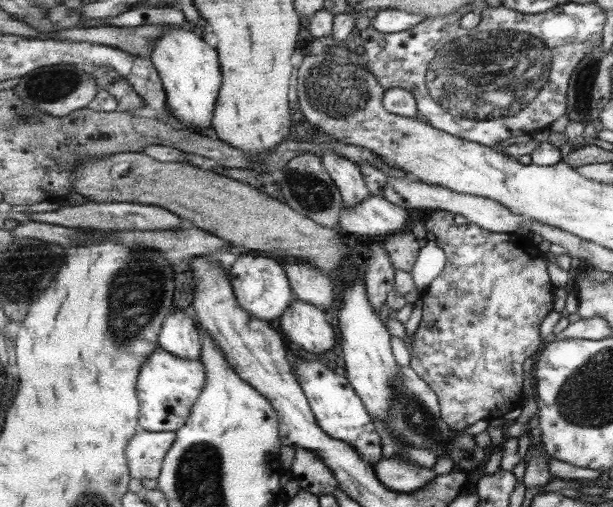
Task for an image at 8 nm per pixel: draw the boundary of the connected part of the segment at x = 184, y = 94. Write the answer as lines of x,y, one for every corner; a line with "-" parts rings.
162,25
166,27
164,35
154,43
154,49
150,53
149,60
156,68
163,82
166,92
166,107
169,114
176,117
183,126
193,126
195,130
212,129
214,121
214,104
218,97
218,90
222,89
222,66
218,66
218,56
214,48
210,48
200,36
192,34
190,30
184,30
180,26

